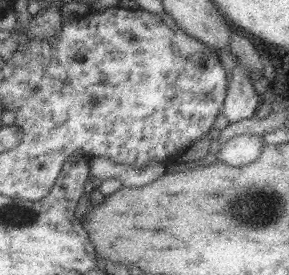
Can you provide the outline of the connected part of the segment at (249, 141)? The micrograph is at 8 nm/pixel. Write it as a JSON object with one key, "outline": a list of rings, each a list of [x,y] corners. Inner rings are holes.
{"outline":[[[241,134],[228,138],[220,143],[220,149],[216,152],[218,162],[232,167],[241,167],[254,162],[260,156],[264,142],[258,135]]]}

